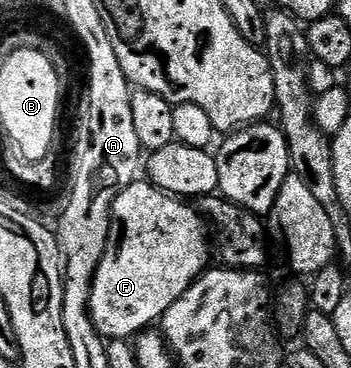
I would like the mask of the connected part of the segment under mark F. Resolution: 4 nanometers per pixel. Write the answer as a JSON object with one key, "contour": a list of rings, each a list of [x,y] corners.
{"contour":[[[146,182],[129,184],[116,198],[114,229],[90,295],[90,317],[103,338],[125,340],[147,331],[207,271],[207,229],[203,217],[186,204]]]}

